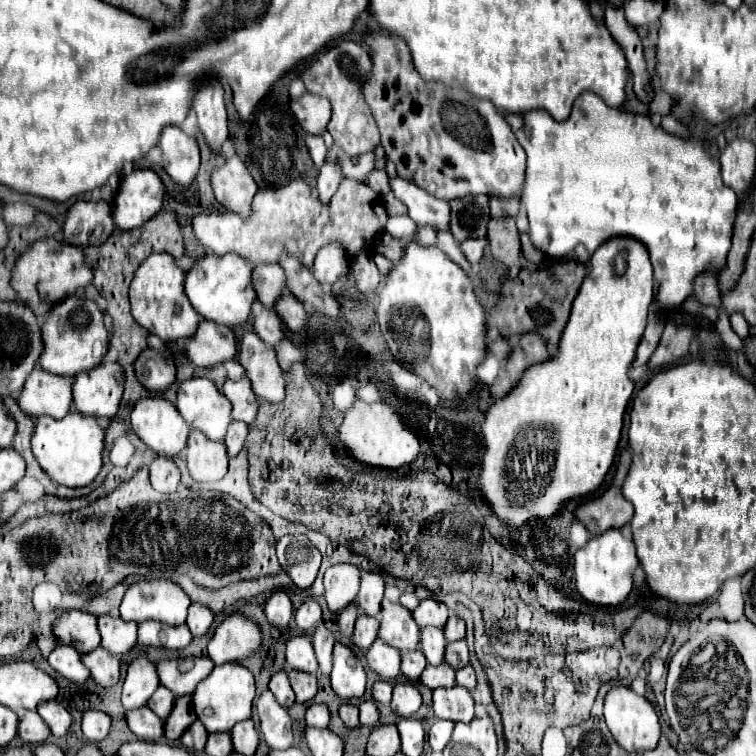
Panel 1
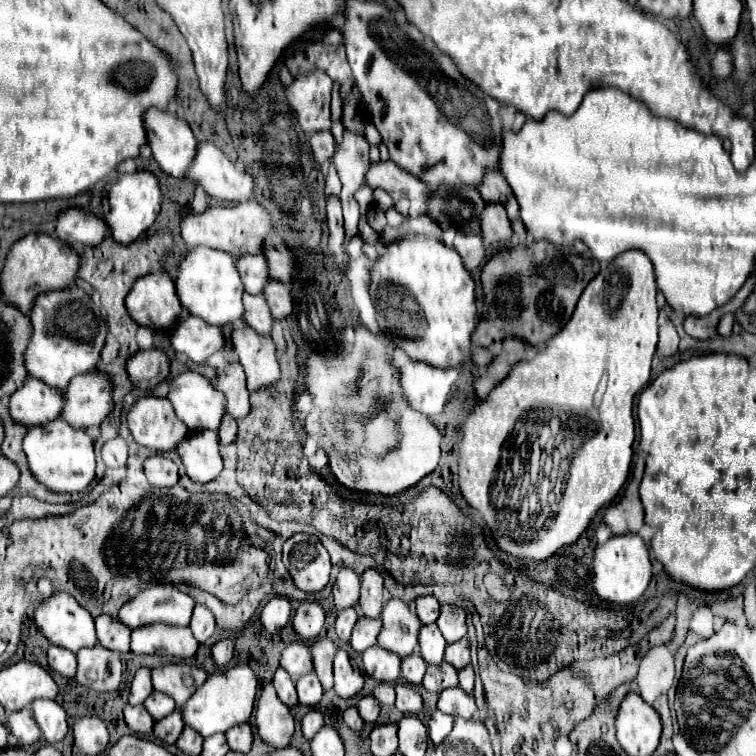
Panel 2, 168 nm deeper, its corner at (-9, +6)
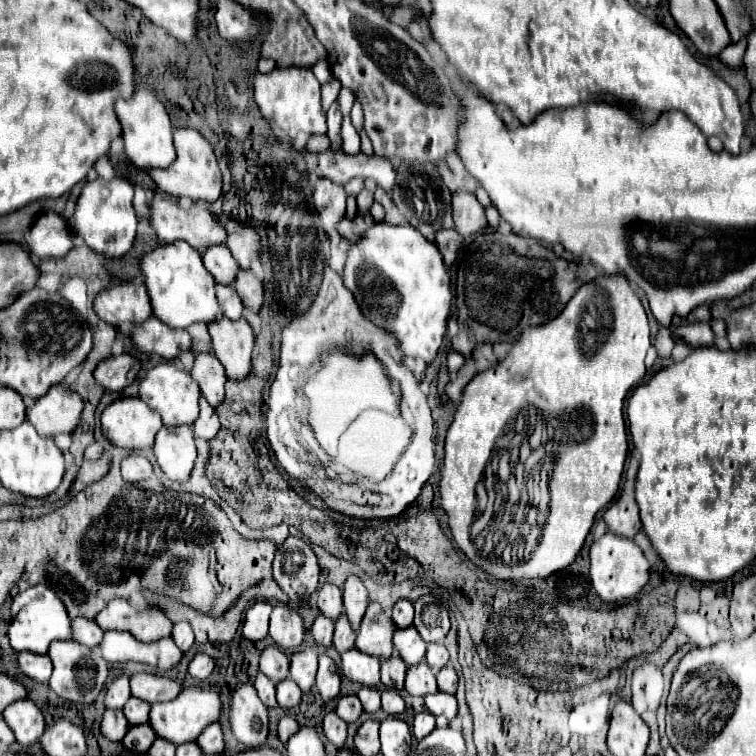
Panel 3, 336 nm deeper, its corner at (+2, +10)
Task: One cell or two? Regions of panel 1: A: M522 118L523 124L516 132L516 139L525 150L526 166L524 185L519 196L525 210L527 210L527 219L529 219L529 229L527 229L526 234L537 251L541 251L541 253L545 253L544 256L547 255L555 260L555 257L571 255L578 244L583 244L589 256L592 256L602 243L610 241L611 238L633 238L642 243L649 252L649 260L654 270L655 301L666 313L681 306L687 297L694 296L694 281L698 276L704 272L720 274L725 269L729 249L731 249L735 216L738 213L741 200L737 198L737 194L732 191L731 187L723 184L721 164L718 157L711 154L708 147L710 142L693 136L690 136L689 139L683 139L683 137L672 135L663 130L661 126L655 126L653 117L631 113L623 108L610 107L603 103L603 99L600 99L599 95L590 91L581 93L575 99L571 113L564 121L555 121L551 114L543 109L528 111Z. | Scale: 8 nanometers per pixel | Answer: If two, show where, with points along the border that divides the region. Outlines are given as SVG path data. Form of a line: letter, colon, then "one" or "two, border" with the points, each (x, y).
A: one

